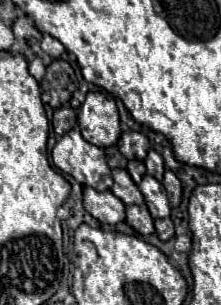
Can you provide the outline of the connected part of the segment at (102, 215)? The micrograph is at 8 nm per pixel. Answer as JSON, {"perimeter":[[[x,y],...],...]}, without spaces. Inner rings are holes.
{"perimeter":[[[84,188],[84,208],[102,224],[118,224],[126,218],[124,202],[110,190],[98,192],[94,188]]]}

